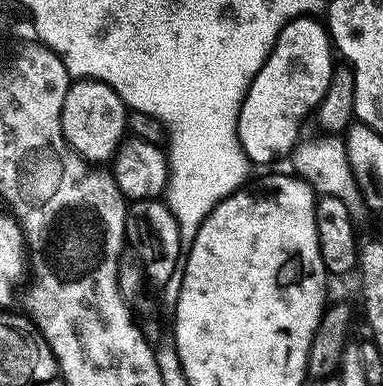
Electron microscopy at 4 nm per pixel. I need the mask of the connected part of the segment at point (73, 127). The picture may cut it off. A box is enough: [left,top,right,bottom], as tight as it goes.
[60,78,126,162]

